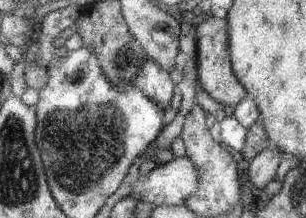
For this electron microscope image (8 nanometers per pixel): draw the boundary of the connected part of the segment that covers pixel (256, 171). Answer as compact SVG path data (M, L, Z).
M275 144L262 151L260 155L249 162L248 179L250 183L259 190L264 188L276 177L276 171L282 165L282 161L284 161L284 153Z

